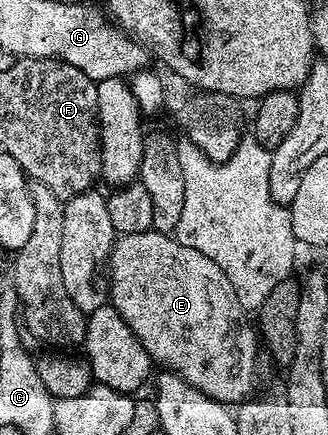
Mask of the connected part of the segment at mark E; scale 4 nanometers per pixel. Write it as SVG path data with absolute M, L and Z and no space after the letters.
M153 230L119 237L108 264L112 270L108 292L111 307L128 322L153 363L162 364L163 369L177 373L194 388L224 405L236 406L251 397L258 376L260 340L251 325L242 327L244 309L220 266L171 235Z

